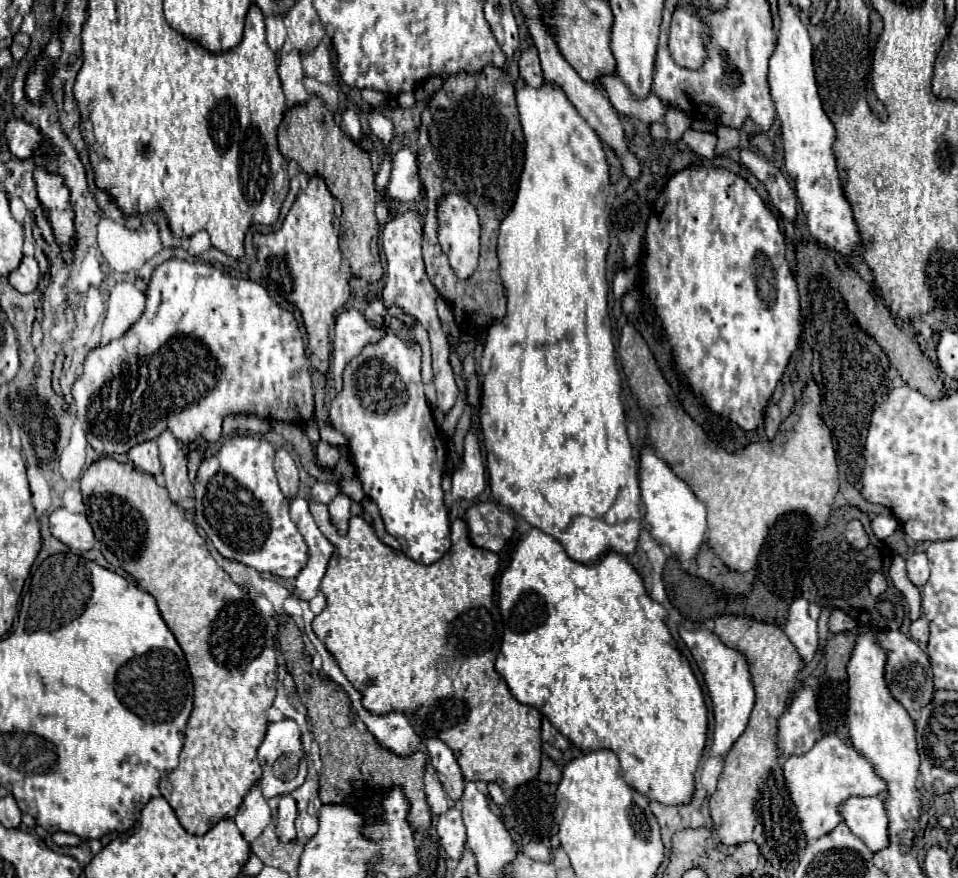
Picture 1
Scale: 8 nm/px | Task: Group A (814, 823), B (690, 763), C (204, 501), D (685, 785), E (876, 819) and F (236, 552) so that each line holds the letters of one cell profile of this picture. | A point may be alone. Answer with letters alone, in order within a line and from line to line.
A
B D
C F
E

